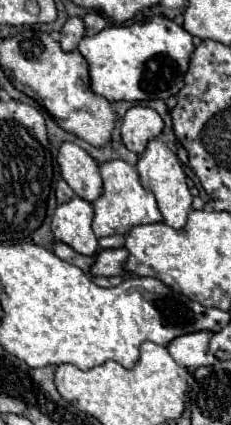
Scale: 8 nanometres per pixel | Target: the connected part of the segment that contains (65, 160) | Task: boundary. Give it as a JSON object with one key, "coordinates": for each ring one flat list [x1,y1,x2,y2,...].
{"coordinates":[[63,143,59,147,57,163,63,179,75,191,75,195,89,203,101,195,103,187,99,177,99,165,87,151,77,147,75,143]]}

